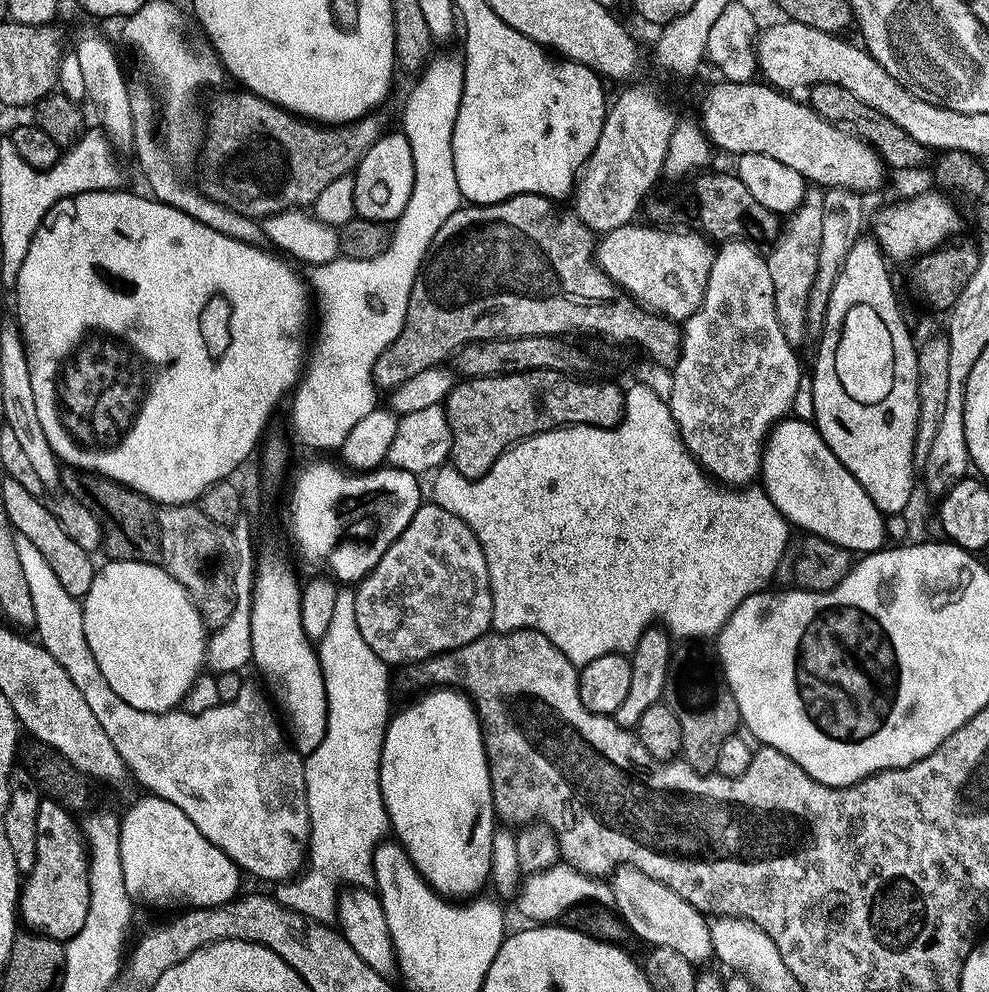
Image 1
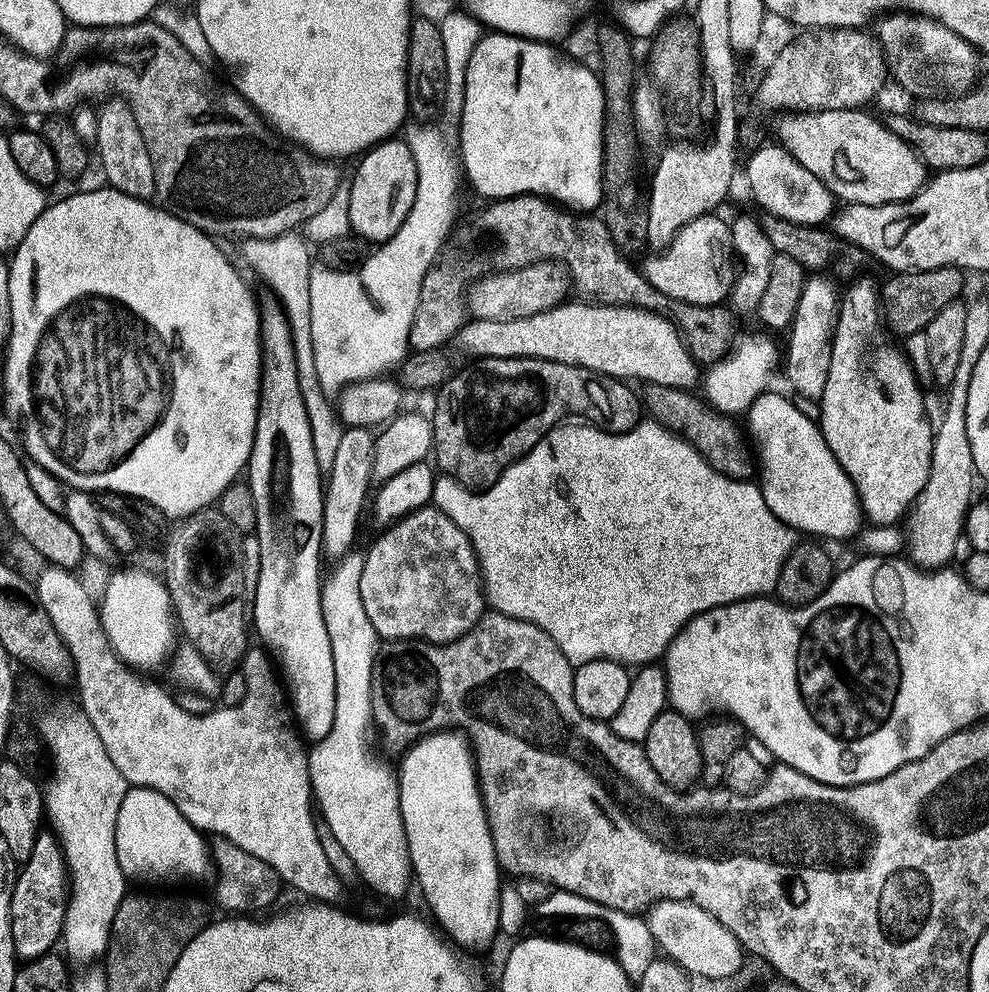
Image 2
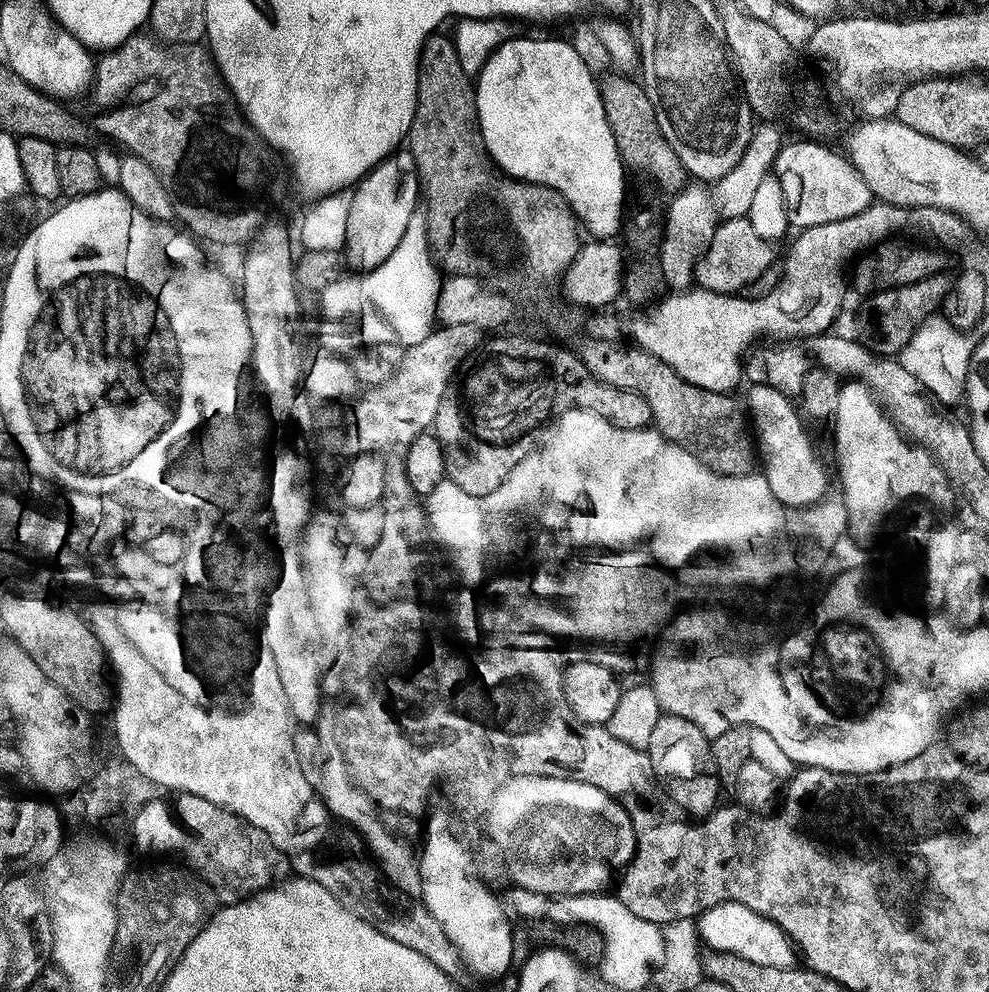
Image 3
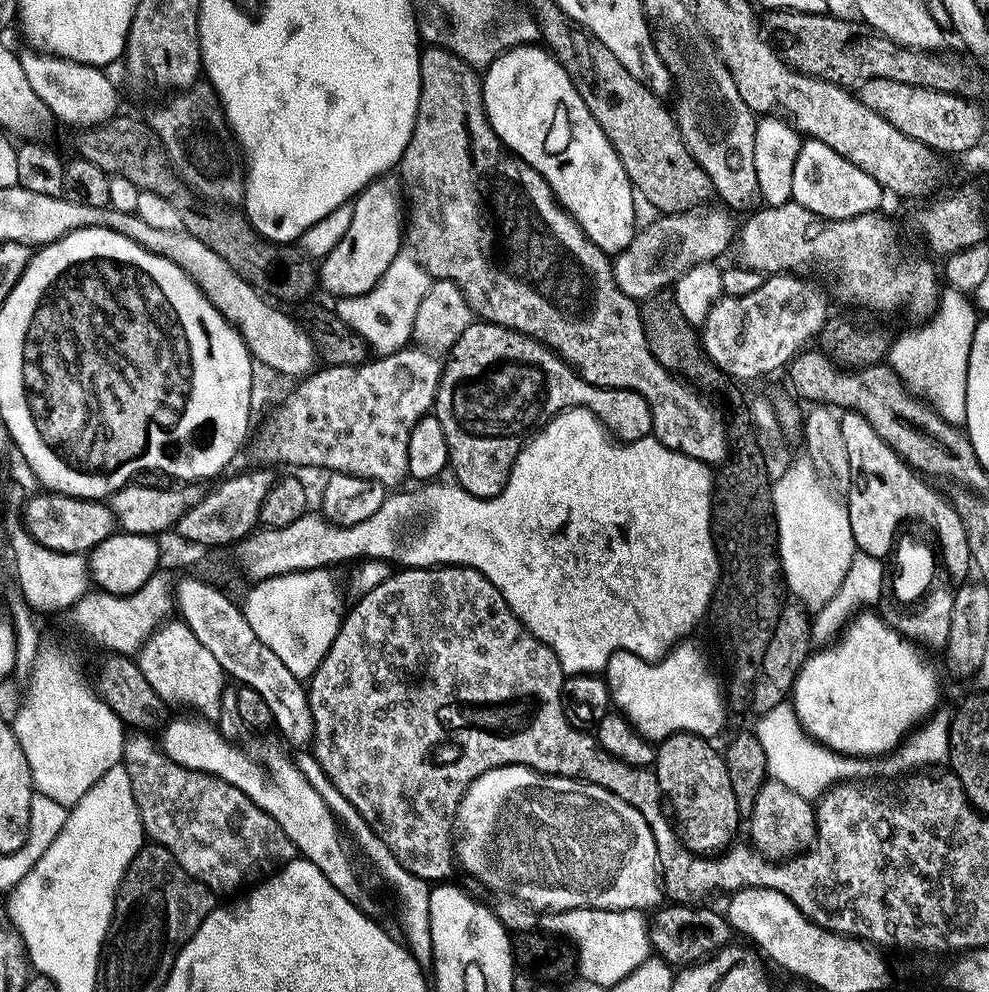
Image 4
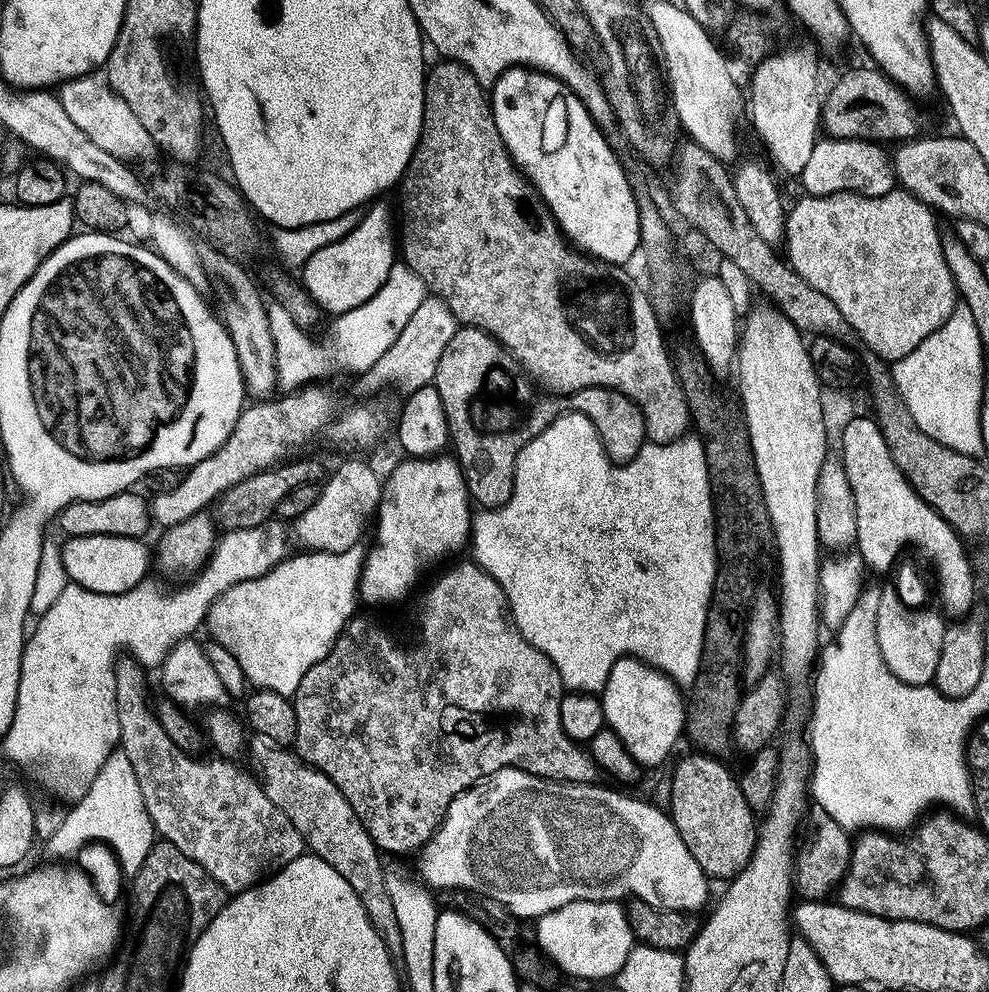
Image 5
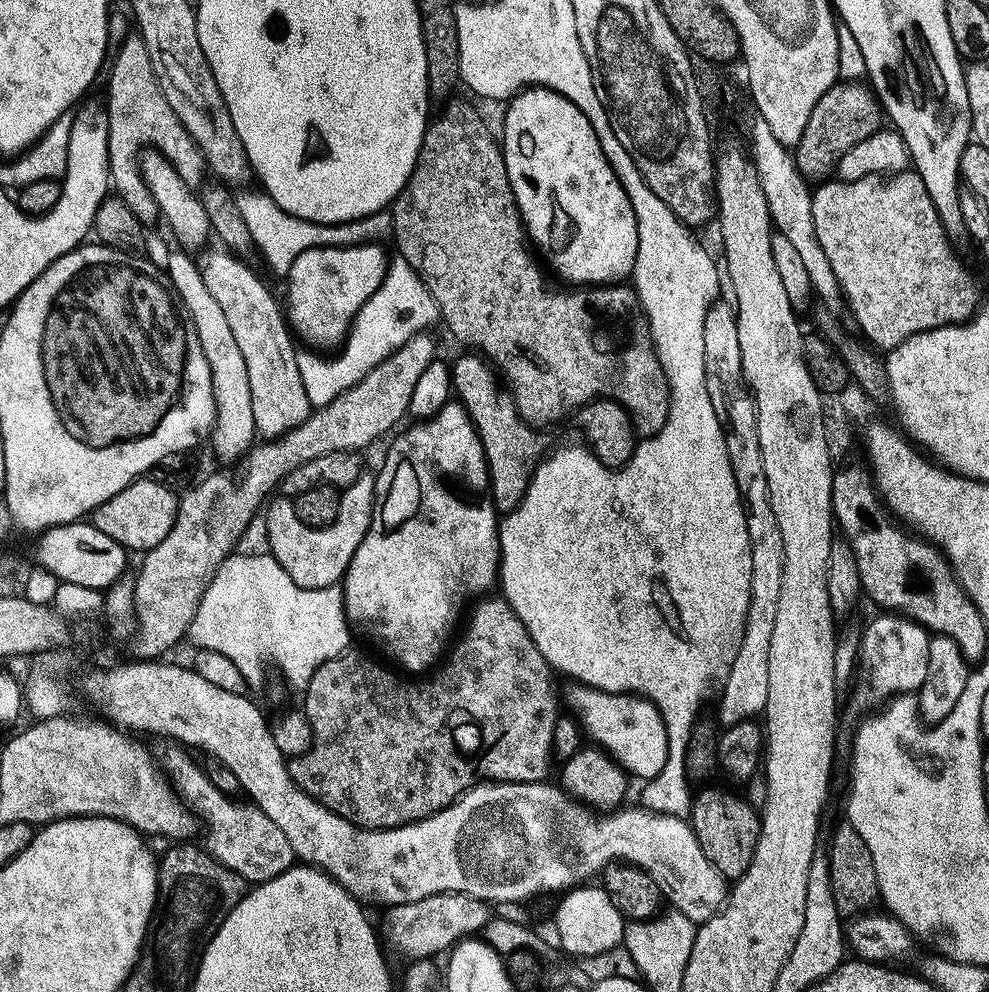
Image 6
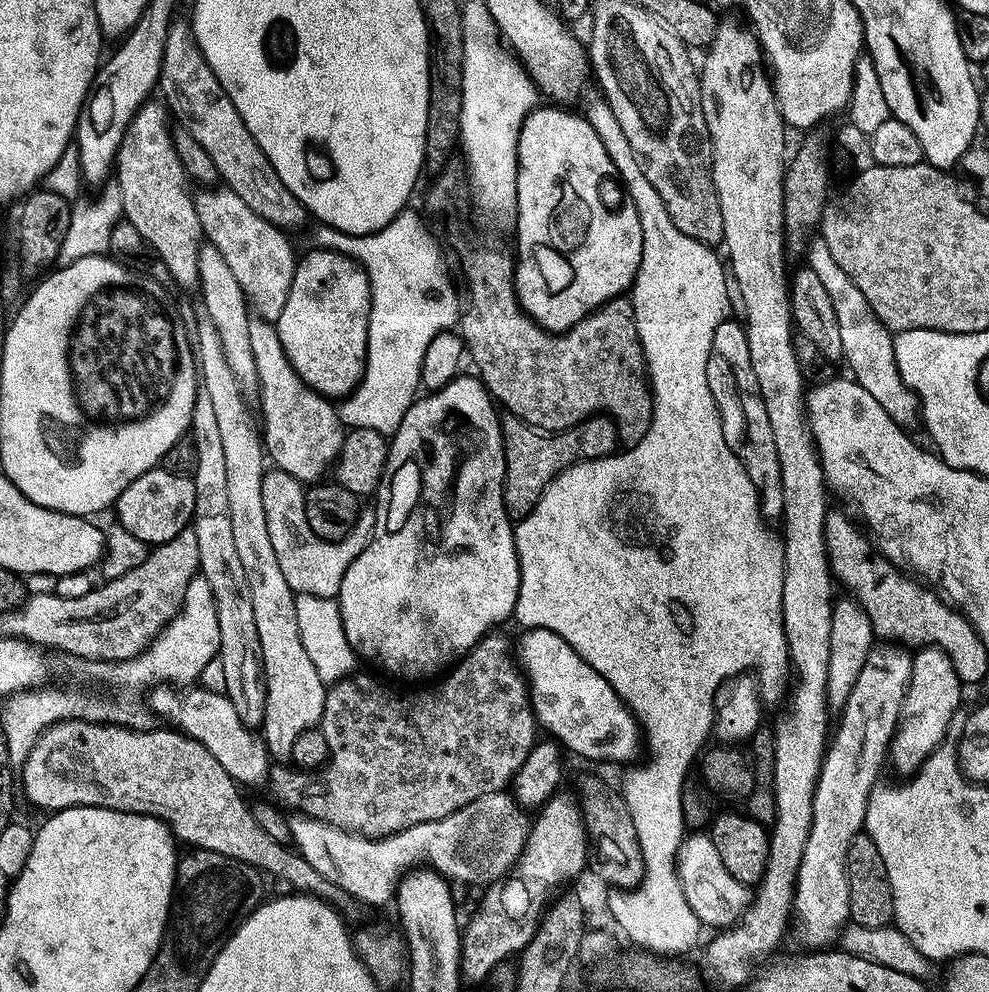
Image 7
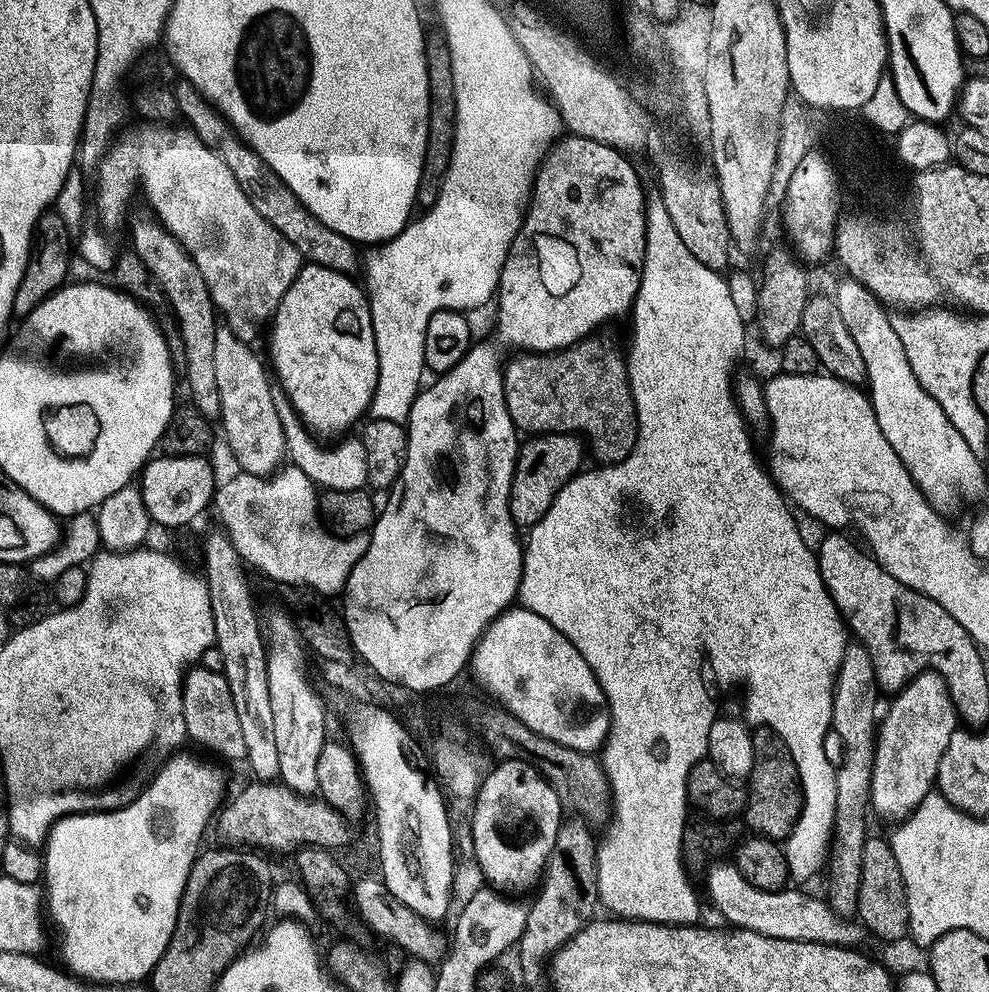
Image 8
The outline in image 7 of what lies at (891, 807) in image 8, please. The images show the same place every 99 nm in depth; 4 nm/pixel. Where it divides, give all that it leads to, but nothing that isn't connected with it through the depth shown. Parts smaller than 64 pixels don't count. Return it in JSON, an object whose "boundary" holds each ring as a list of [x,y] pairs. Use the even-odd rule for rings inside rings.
{"boundary":[[[941,648],[919,649],[912,656],[912,673],[906,698],[902,702],[900,721],[896,723],[896,735],[892,738],[890,764],[900,772],[915,774],[926,762],[930,753],[945,743],[948,727],[960,708],[962,685],[954,670],[954,662]]]}

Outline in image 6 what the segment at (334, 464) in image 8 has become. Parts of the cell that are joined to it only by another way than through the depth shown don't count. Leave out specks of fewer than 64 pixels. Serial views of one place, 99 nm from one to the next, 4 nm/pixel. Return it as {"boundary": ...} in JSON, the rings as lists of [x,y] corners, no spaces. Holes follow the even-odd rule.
{"boundary":[[[214,250],[208,253],[204,260],[201,259],[203,282],[221,306],[230,330],[233,331],[234,338],[237,340],[237,345],[241,348],[242,358],[245,359],[256,431],[263,439],[279,439],[308,420],[312,413],[312,407],[298,371],[296,358],[298,350],[292,342],[294,338],[287,324],[285,313],[281,305],[279,308],[267,286],[248,265],[244,264],[246,262],[243,259],[226,250],[219,251]]]}

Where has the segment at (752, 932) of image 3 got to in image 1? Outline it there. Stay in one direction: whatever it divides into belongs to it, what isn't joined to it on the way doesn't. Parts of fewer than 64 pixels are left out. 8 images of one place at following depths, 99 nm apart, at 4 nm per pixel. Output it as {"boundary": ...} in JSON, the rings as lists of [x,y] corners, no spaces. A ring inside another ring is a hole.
{"boundary":[[[621,866],[611,873],[610,887],[614,894],[615,909],[620,913],[628,931],[633,937],[645,940],[648,946],[670,947],[685,956],[695,966],[700,966],[703,960],[712,960],[712,939],[708,933],[709,921],[705,913],[698,911],[686,898],[678,898],[674,890],[662,886],[650,874],[642,874],[642,870]]]}

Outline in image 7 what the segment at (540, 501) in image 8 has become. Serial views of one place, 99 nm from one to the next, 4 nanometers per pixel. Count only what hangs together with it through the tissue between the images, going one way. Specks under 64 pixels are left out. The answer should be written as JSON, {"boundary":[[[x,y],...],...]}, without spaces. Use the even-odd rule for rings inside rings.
{"boundary":[[[508,414],[503,417],[504,429],[504,505],[509,517],[519,522],[534,510],[538,498],[546,490],[546,486],[562,470],[582,463],[583,460],[600,460],[603,456],[611,456],[621,447],[620,432],[616,421],[611,416],[599,415],[578,422],[565,432],[542,432],[532,428],[524,420]]]}

